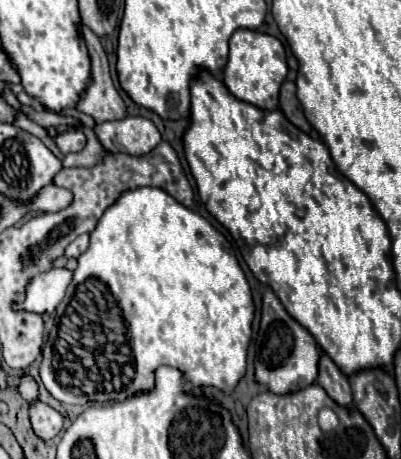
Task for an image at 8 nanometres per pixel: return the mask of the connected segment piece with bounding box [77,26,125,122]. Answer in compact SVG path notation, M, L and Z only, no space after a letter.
M81 28L83 40L89 48L91 56L91 84L79 102L77 110L89 114L95 118L95 122L107 122L107 120L119 120L125 116L125 104L115 90L111 76L109 76L109 64L107 54L99 42L99 38L87 28Z

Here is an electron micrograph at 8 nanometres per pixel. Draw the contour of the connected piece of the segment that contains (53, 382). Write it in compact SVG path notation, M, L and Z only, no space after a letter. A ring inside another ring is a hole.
M141 186L133 190L121 192L121 196L107 206L103 216L99 218L95 230L91 232L89 248L77 258L79 266L73 272L73 280L65 292L65 298L55 310L55 326L49 332L49 340L43 348L43 360L39 364L39 378L47 392L65 404L87 404L87 402L115 402L125 400L133 396L139 390L151 390L153 388L153 372L157 366L175 366L185 374L185 380L195 386L217 386L223 392L231 392L241 376L245 374L247 366L247 346L251 340L251 322L253 322L253 298L251 288L247 284L247 278L231 252L231 244L227 244L225 236L221 236L203 216L197 212L185 208L179 204L171 194L167 194L161 188L153 186Z

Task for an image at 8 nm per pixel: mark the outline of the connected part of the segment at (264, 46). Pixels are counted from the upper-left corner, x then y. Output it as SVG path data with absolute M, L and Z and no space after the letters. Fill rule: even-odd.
M237 30L229 40L229 60L223 70L223 84L241 102L249 102L261 110L279 108L279 88L287 76L287 62L283 44L261 32Z

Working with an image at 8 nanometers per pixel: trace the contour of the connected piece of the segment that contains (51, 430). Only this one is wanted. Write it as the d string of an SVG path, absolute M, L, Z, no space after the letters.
M35 402L31 406L31 424L33 424L33 430L43 440L49 440L61 430L63 416L59 412L55 412L51 406L47 406L43 402Z

